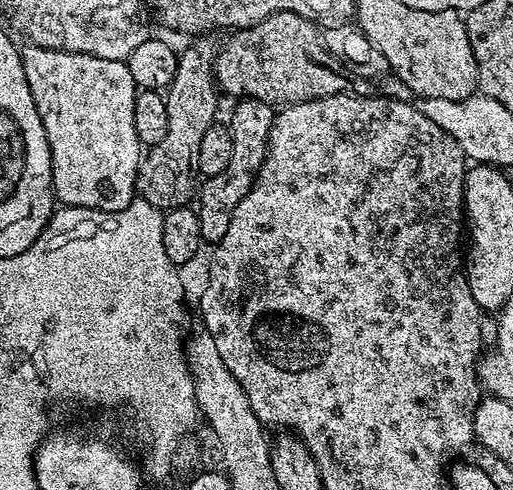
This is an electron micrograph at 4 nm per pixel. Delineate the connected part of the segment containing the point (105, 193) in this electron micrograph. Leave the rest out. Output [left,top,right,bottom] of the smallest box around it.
[22,45,141,210]

